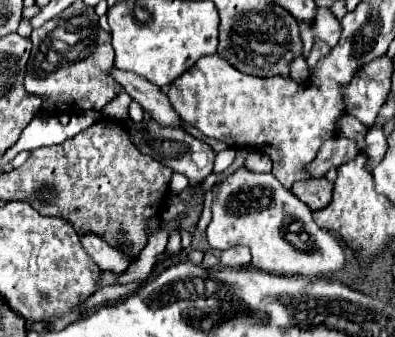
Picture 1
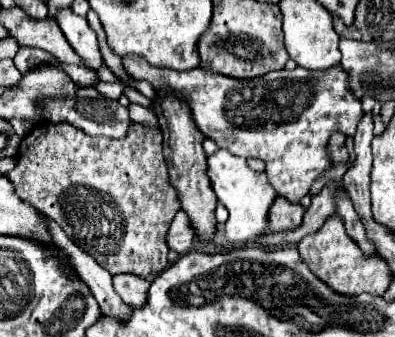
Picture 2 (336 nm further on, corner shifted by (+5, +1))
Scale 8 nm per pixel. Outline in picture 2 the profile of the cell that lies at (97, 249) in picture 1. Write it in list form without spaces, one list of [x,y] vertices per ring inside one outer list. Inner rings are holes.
[[[114,275],[114,289],[130,307],[142,307],[146,293],[150,287],[150,279],[142,279],[136,275]]]

